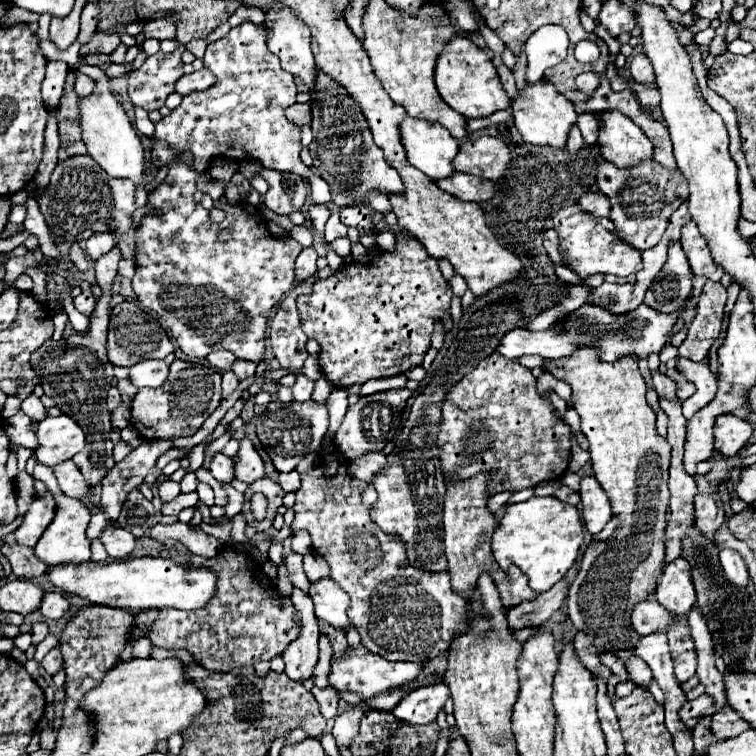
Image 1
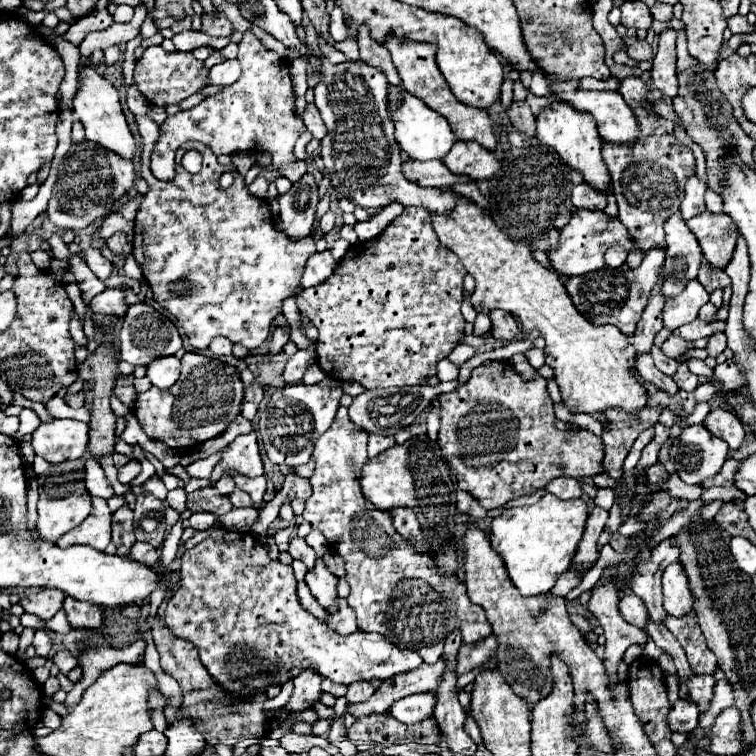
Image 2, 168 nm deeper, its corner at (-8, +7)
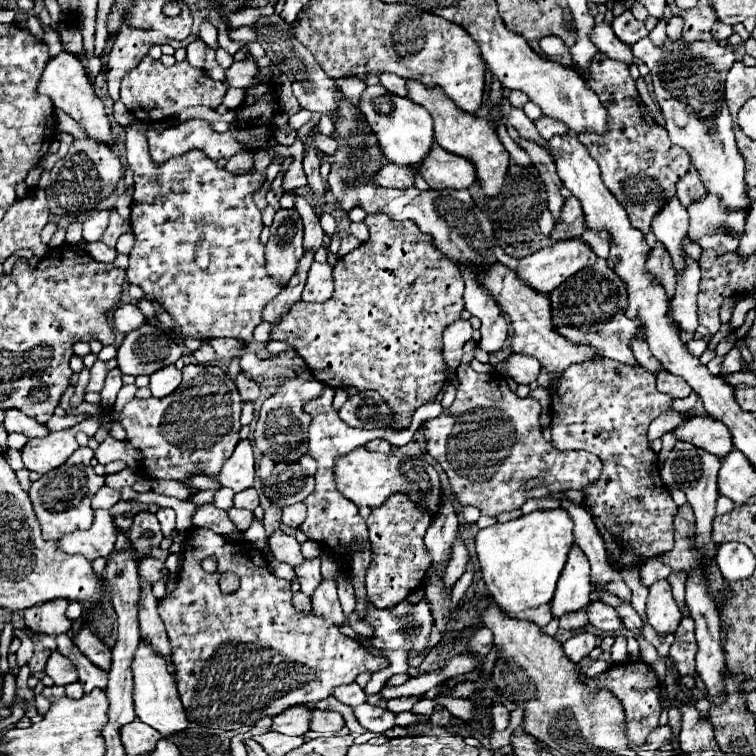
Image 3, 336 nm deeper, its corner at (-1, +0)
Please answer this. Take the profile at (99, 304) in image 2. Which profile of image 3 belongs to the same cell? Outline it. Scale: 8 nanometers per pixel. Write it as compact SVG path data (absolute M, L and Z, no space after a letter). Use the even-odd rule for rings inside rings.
M122 304L120 308L114 310L112 314L112 326L118 332L130 332L132 328L138 328L146 322L146 318L142 316L142 312L134 306L134 304Z

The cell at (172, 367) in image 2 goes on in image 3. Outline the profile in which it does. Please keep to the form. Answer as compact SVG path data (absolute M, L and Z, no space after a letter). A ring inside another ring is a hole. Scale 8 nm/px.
M168 366L168 368L160 368L158 372L154 372L150 376L150 390L154 398L164 398L168 394L172 394L178 384L182 380L182 372L176 366Z

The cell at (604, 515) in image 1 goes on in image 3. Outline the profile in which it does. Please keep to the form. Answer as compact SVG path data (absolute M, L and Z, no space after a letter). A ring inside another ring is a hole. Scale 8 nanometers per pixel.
M572 546L564 572L560 574L554 598L550 602L552 614L562 616L572 610L586 608L590 602L590 564L580 546Z

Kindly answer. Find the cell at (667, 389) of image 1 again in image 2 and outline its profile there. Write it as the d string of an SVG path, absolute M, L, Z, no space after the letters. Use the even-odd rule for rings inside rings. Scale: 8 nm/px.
M653 345L653 347L651 347L651 355L653 355L655 365L657 365L657 369L659 369L661 373L665 373L665 375L673 375L673 373L677 371L677 361L675 361L675 359L665 357L665 355L663 355L663 351L661 351L657 345Z

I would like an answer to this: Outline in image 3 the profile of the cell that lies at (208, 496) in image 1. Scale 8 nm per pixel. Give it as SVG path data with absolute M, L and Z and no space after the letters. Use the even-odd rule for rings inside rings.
M240 440L232 456L220 468L216 480L220 486L228 486L234 492L250 488L254 484L254 456L248 440Z

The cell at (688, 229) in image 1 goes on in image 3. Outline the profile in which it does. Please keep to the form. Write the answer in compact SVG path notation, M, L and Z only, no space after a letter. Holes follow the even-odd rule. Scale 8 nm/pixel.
M706 196L688 206L688 238L702 250L714 250L718 256L734 252L744 232L746 210L724 210L716 196Z

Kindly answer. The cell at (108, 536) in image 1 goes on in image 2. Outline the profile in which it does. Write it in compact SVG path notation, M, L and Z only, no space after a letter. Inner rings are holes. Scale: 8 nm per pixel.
M135 543L135 549L131 549L131 559L139 561L139 563L143 563L147 567L155 567L159 563L157 551L147 543Z

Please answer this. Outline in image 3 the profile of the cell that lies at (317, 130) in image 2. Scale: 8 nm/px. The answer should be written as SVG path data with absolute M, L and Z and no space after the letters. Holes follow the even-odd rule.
M316 132L316 134L312 136L312 142L314 142L314 146L316 146L320 152L324 152L324 154L334 154L334 152L336 152L336 142L334 142L330 136L324 136L324 134Z

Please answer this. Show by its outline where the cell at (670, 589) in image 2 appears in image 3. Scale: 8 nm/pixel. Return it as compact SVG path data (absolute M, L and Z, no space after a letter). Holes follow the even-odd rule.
M658 580L650 586L646 614L648 614L648 622L660 634L672 634L678 628L682 614L672 596L672 586L668 580Z

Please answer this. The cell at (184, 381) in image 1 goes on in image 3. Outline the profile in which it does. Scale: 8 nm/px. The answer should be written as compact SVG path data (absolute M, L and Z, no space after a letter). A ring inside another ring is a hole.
M188 364L182 368L180 386L166 398L148 398L148 400L130 400L120 414L112 414L114 420L120 420L128 442L142 452L142 466L146 476L150 478L166 478L166 480L186 480L192 474L208 474L216 476L220 464L230 458L234 446L238 444L240 430L240 394L232 378L226 372L212 374L210 368Z

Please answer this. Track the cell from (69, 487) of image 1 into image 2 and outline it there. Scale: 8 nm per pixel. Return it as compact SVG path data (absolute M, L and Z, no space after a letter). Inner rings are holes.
M85 455L85 485L89 489L89 493L93 497L103 497L103 499L109 499L113 497L113 487L111 483L107 481L103 469L95 463L95 459L91 459L89 455Z

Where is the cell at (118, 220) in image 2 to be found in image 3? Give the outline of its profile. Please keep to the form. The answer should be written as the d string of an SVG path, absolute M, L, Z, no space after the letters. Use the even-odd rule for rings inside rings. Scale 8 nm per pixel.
M100 210L94 212L86 222L84 222L84 240L86 242L98 242L108 226L110 220L110 210Z

